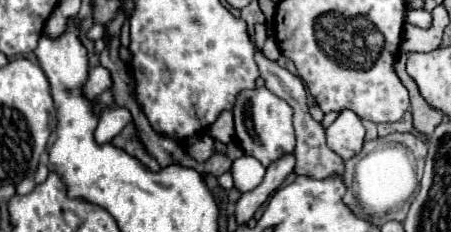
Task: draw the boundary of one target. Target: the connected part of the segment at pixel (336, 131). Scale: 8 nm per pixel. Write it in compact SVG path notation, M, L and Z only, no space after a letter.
M342 109L334 123L326 129L326 143L344 161L360 153L364 143L364 125L360 117L350 109Z

